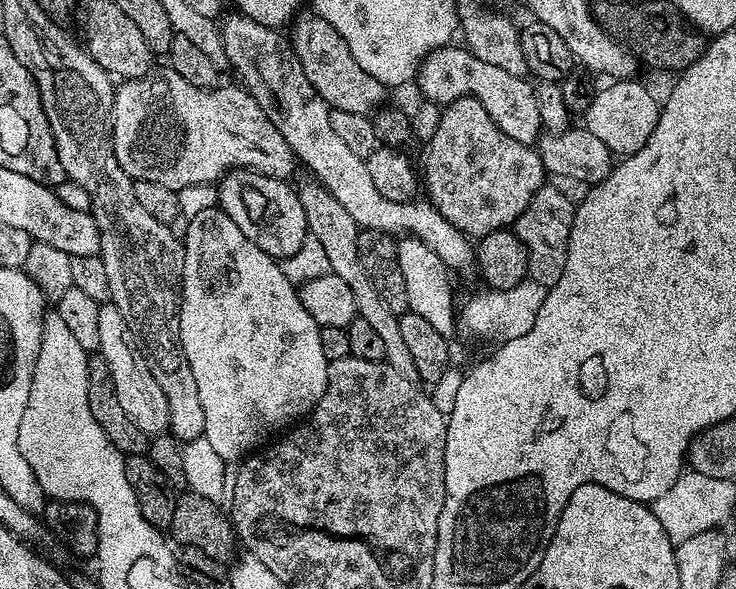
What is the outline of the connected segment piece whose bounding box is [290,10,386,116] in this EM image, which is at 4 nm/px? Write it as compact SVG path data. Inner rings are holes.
M304 10L291 21L291 28L290 43L294 54L298 62L302 62L302 70L306 70L310 86L318 90L329 109L368 116L385 103L385 84L378 82L378 78L370 78L370 74L366 74L362 66L358 66L354 54L350 54L350 46L346 46L346 38L342 38L342 34L338 34L338 30L330 26L326 18L316 15L315 11Z

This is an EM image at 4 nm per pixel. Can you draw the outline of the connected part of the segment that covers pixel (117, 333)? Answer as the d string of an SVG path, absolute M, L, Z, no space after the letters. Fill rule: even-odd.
M114 303L100 304L98 342L99 355L106 358L106 366L110 366L110 378L114 378L118 402L122 405L122 410L126 410L126 415L134 421L134 426L138 426L138 430L142 430L150 438L167 433L170 406L166 406L166 394L162 394L162 386L158 386L154 374L150 374L150 366L144 362L143 355L138 351L130 326L126 326L126 318L122 318L122 310L118 310Z

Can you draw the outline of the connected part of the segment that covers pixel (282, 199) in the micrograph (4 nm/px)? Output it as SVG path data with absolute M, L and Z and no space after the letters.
M233 168L225 171L218 181L220 200L218 206L229 216L254 246L266 250L266 254L283 258L298 254L308 235L306 210L298 202L298 194L291 183L263 176L251 168Z

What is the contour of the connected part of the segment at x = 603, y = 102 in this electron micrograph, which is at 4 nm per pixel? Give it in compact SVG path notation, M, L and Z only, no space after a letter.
M613 79L608 82L604 89L602 87L597 91L589 103L587 110L582 114L583 127L588 129L590 134L594 134L601 140L606 142L606 146L617 157L623 158L633 156L638 150L642 150L642 146L646 146L646 138L650 138L650 134L654 134L654 126L658 126L658 118L662 107L661 101L652 97L652 92L644 84L639 84L639 79L618 80Z

